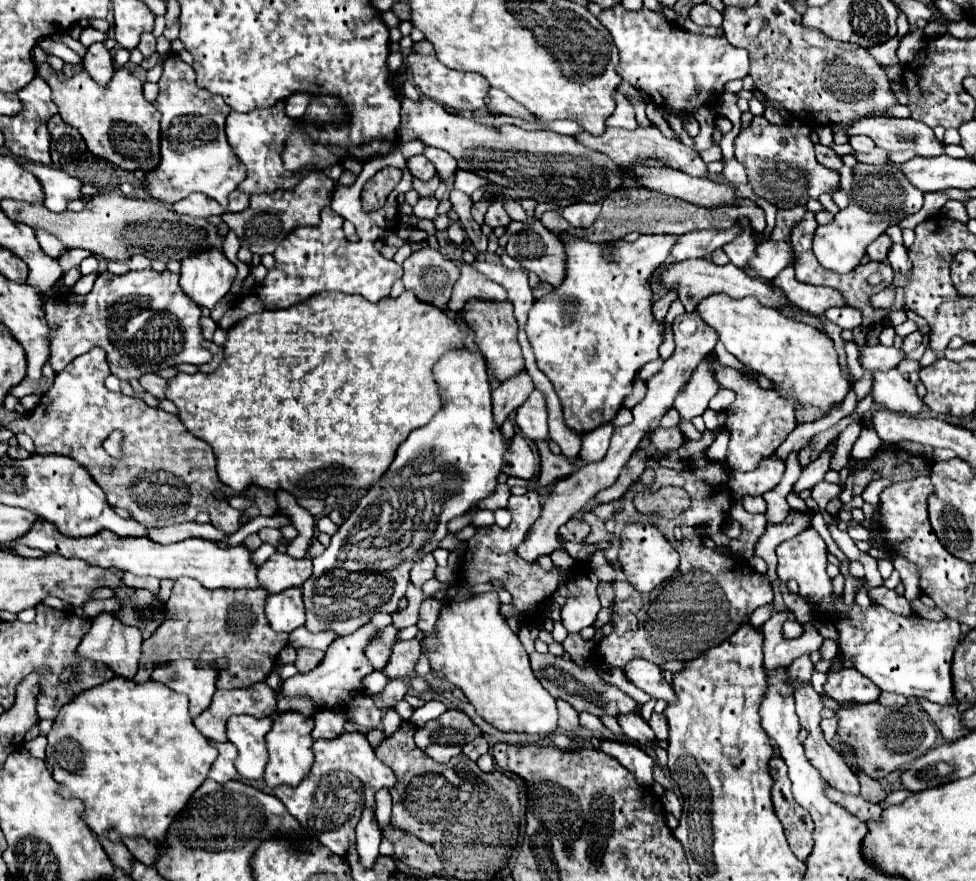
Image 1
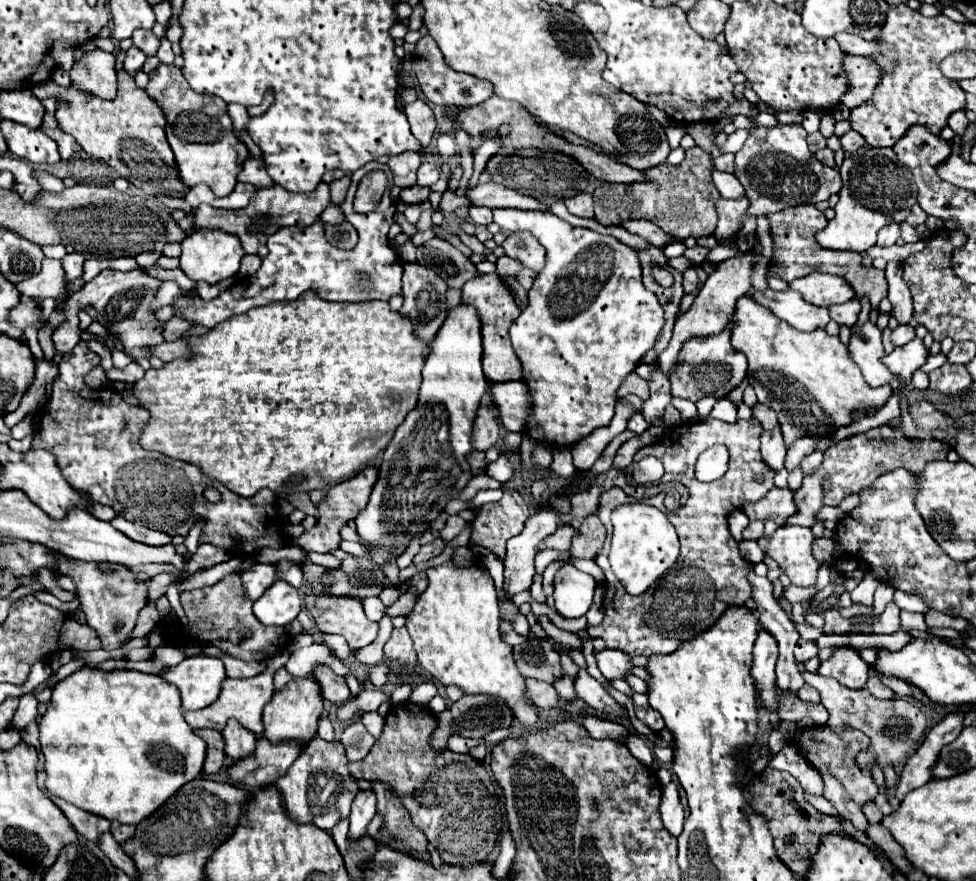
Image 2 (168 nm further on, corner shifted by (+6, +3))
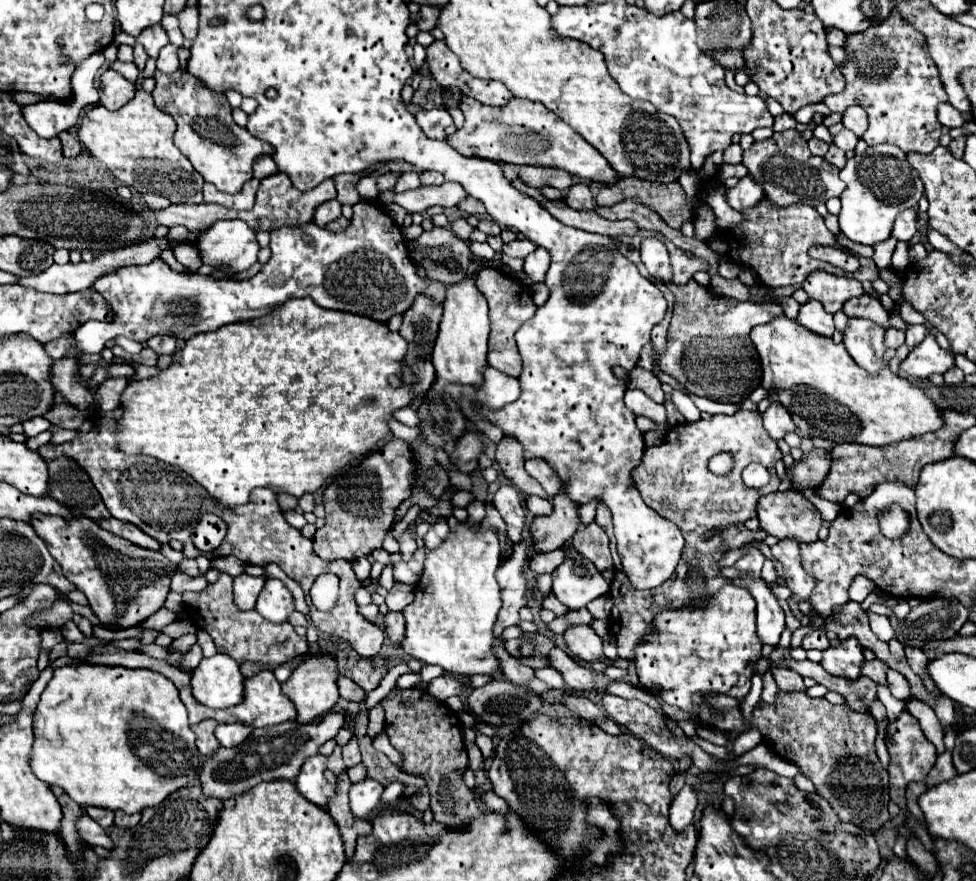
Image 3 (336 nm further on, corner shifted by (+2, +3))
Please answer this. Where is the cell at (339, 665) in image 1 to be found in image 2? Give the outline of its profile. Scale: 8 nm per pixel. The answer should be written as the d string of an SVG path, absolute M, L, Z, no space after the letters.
M376 596L364 598L362 604L364 604L364 612L368 612L370 620L380 620L384 616L386 606L382 604L380 598L376 598Z

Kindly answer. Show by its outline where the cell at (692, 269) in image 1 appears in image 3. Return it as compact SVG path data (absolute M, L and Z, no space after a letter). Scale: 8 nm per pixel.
M810 300L810 302L806 302L806 304L800 306L798 322L802 326L806 326L808 330L812 330L814 334L820 334L820 336L832 336L834 334L832 314L826 312L822 308L822 304L818 304L816 300Z

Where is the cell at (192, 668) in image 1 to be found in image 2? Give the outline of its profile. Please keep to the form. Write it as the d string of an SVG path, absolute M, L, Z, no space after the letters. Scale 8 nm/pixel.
M200 654L182 660L174 668L166 668L162 678L180 690L186 710L200 710L218 698L226 672L220 658Z

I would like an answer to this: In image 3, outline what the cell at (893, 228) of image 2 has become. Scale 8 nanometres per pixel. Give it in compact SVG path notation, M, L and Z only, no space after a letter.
M910 208L906 212L900 212L898 218L896 218L896 222L894 222L892 236L898 238L898 240L908 242L916 234L916 218L918 218L918 214L916 214L914 208Z

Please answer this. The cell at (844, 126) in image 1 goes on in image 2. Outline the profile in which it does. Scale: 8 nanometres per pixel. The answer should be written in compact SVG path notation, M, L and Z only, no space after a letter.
M826 112L826 114L822 116L822 122L820 122L820 132L822 132L826 138L830 138L830 136L834 136L834 126L836 126L834 114Z

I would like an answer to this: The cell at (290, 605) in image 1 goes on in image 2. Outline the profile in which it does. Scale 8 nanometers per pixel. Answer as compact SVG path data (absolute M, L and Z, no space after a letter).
M284 580L272 584L256 602L254 614L266 626L286 626L302 610L300 592Z

